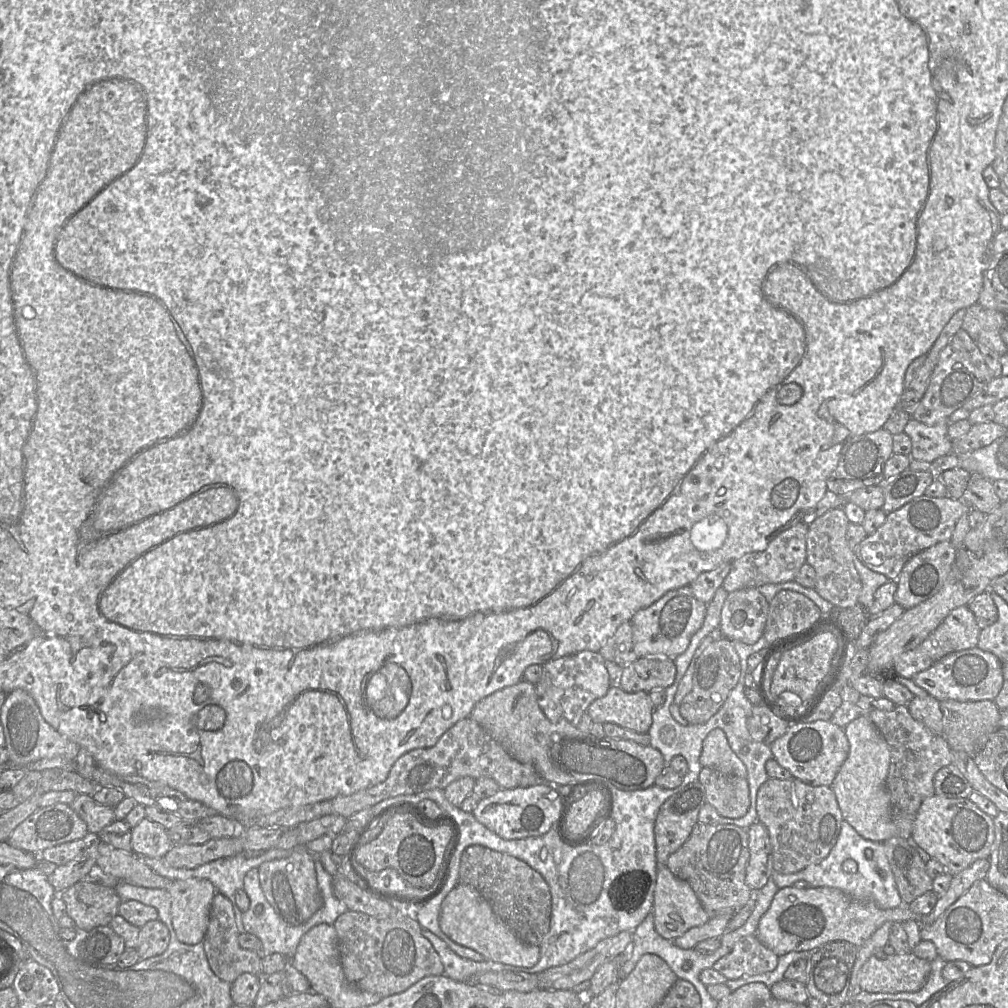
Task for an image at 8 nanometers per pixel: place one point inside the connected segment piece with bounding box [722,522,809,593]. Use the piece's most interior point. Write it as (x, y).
(780, 562)

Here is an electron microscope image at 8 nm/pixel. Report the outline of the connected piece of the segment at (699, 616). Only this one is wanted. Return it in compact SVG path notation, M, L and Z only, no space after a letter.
M689 585L672 590L647 608L638 610L630 622L633 648L640 657L663 657L674 660L688 647L691 637L702 627L707 604L698 600Z

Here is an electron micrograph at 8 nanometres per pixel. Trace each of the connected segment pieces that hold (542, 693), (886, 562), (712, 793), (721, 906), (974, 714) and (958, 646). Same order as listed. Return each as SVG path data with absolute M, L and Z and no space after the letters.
M581 651L542 665L540 679L535 684L537 703L543 714L552 723L572 722L587 712L588 706L603 697L610 687L610 678L605 660L599 652Z
M923 495L915 498L898 510L887 514L884 524L854 548L855 556L870 570L885 575L891 581L896 581L904 565L914 555L940 542L949 541L957 521L963 514L968 513L969 509L970 506L965 501L949 497L933 498Z
M702 767L698 782L704 787L706 802L712 805L720 816L736 819L747 813L750 795L746 778Z
M697 823L684 844L669 856L666 866L673 875L690 884L710 917L734 915L753 899L754 891L746 883L749 857L747 830L736 825Z
M991 700L939 702L943 720L943 736L952 751L963 751L973 758L989 735L1000 727L1000 710Z
M960 606L954 609L920 645L898 656L893 668L899 676L912 679L917 673L927 670L951 653L977 647L980 631L981 628L968 606Z

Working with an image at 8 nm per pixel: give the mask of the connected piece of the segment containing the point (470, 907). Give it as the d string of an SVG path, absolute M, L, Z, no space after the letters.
M457 884L441 904L439 926L452 941L471 948L487 960L511 966L533 967L540 959L540 947L522 942L494 913L489 902L473 886Z

